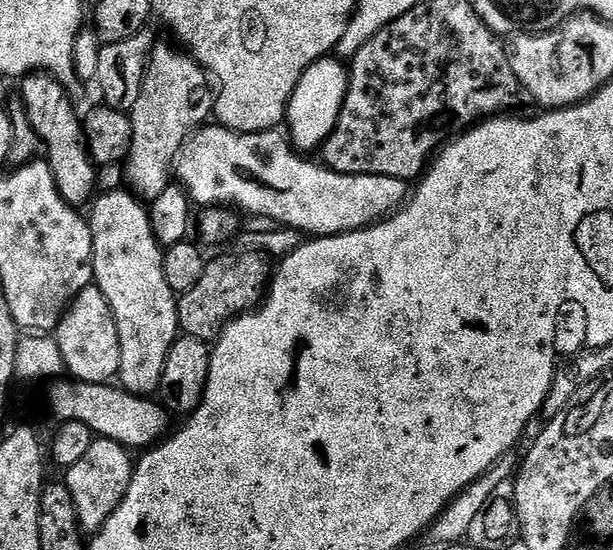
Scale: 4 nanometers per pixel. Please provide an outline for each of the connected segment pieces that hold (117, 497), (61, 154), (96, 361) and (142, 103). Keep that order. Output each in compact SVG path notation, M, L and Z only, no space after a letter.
M96 438L90 450L86 450L86 455L79 462L74 462L74 466L67 468L66 483L78 510L81 529L85 533L95 534L104 529L110 514L114 514L130 486L133 467L134 456L129 449L113 440Z
M29 74L23 77L22 84L22 103L27 111L28 120L40 135L43 151L48 151L46 159L64 201L73 206L81 206L80 204L84 203L87 205L98 188L98 168L88 152L82 116L81 113L76 113L76 108L68 97L69 89L56 77L47 74Z
M93 286L82 290L72 299L67 312L56 327L54 338L58 342L58 350L62 350L67 375L73 381L81 384L106 384L119 377L118 326L99 288Z
M164 42L157 43L156 47L152 49L152 57L148 60L148 73L144 79L144 85L142 86L142 98L138 98L138 102L134 106L134 110L130 114L132 117L132 145L128 151L128 159L126 161L126 180L130 185L131 191L135 195L139 196L141 201L153 202L164 190L168 188L168 185L173 183L174 180L174 168L172 172L172 163L176 160L176 155L181 155L182 149L185 147L186 141L189 139L191 133L195 132L197 128L201 127L205 123L204 120L209 115L210 117L214 112L214 88L210 83L209 73L203 68L196 57L189 54L187 51L181 50L179 47L171 48L170 45L164 44Z

